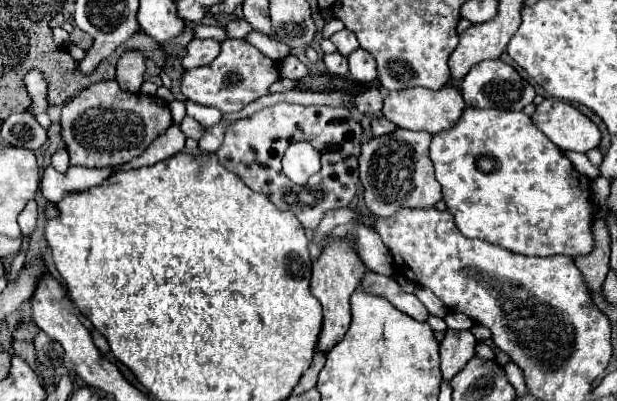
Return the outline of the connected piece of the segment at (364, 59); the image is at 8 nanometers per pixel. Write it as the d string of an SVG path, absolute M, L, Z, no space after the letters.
M358 48L354 54L350 54L350 74L356 82L368 84L376 78L374 72L374 58L370 58L370 54L366 54L366 50Z

